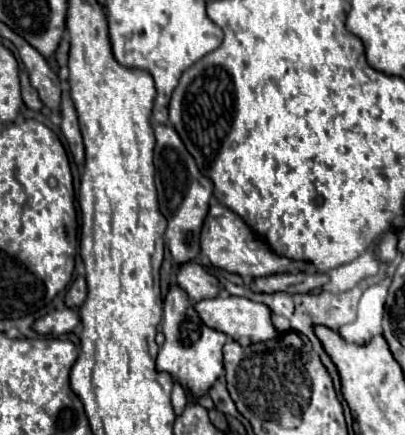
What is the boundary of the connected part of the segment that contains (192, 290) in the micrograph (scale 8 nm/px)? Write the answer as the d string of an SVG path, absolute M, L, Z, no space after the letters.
M186 263L178 267L176 271L176 281L178 285L190 295L192 301L202 301L202 299L212 299L222 293L220 281L204 271L198 263Z

